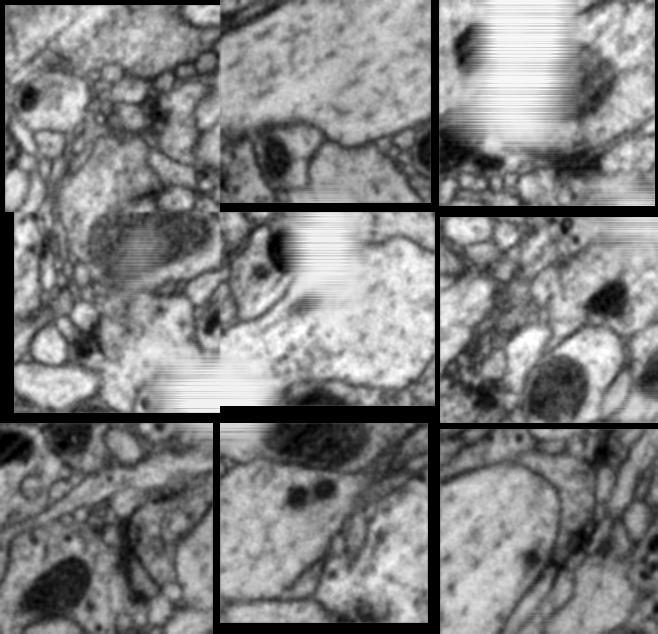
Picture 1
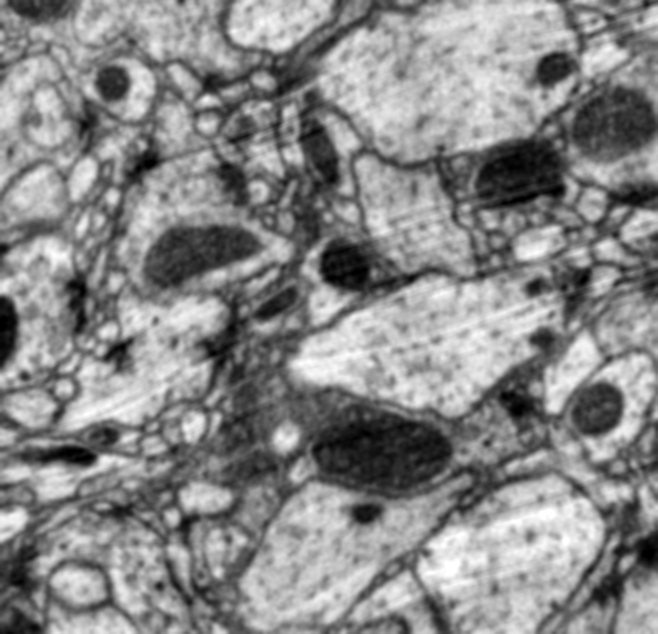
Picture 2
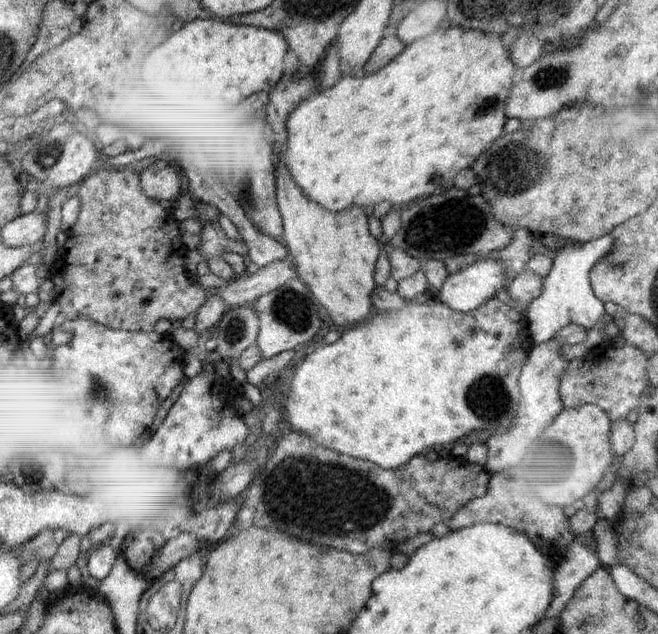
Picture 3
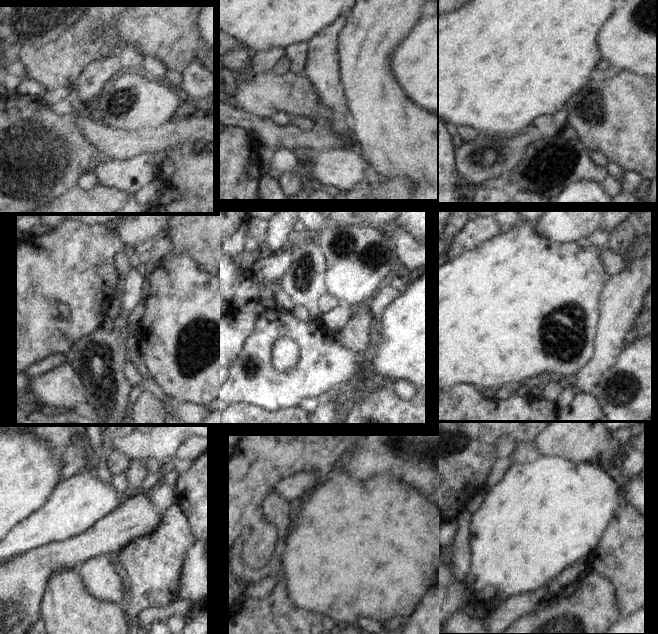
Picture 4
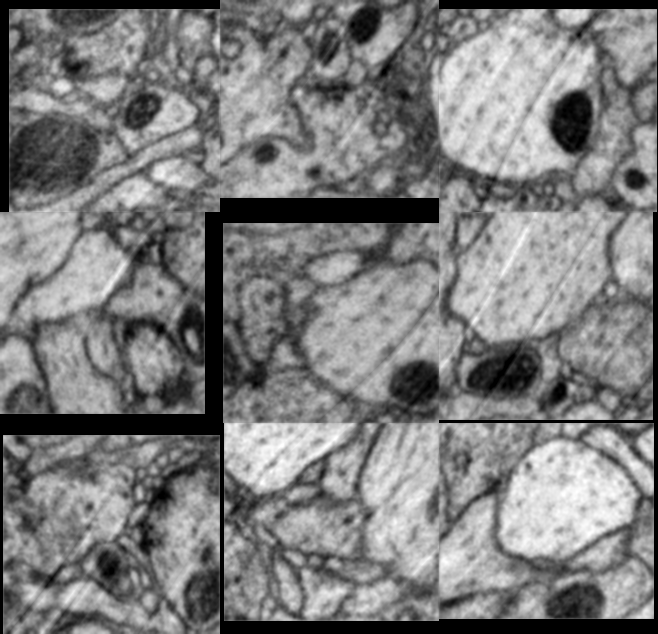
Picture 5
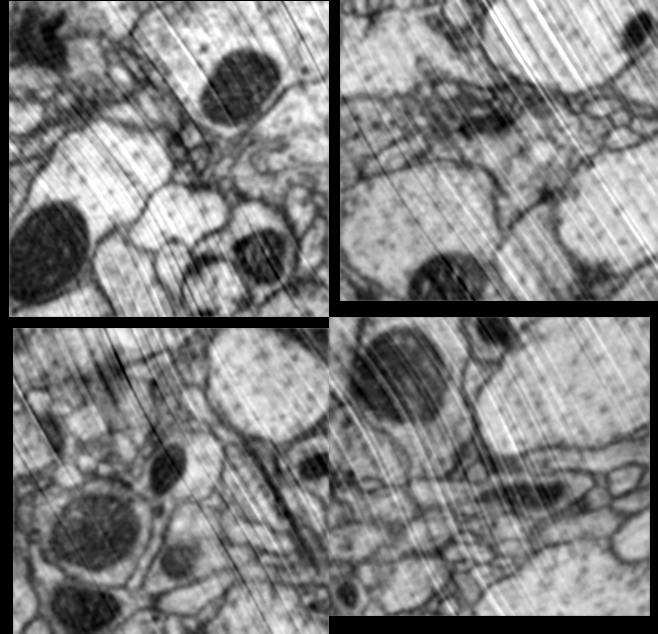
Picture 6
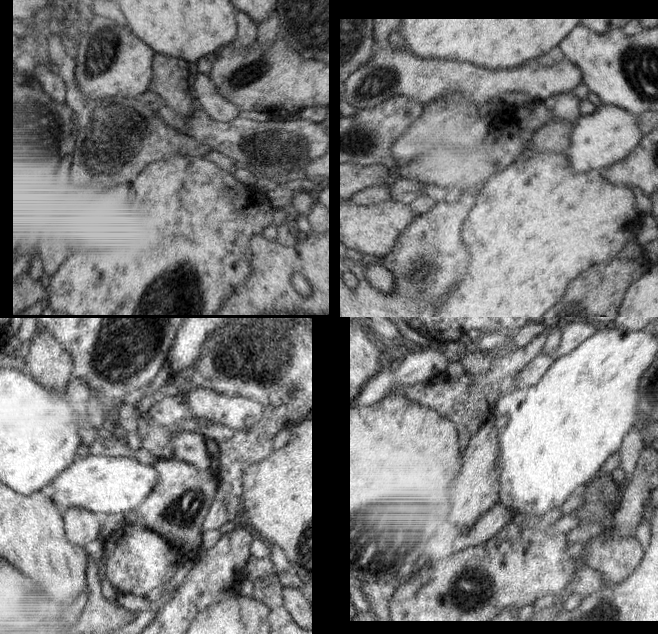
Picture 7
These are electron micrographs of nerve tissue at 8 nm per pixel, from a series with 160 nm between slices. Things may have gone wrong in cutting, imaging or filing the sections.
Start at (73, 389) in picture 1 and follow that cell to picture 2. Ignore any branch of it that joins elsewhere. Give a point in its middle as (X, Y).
(33, 410)

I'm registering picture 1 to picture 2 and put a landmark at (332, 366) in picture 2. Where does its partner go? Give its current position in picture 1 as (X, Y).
(287, 344)

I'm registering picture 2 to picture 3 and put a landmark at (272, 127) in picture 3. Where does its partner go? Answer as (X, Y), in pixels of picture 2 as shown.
(339, 64)

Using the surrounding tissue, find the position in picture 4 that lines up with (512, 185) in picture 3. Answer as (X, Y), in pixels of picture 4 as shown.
(593, 125)

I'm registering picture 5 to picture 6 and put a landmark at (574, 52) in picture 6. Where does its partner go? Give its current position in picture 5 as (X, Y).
(531, 133)

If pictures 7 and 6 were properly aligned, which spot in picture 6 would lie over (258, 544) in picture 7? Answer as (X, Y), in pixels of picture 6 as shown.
(373, 283)

